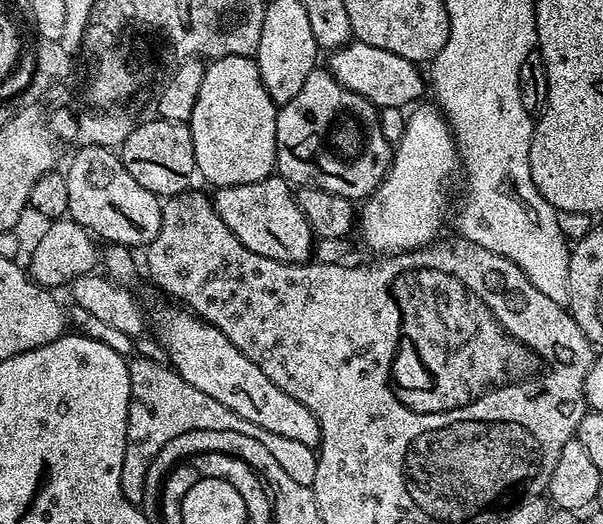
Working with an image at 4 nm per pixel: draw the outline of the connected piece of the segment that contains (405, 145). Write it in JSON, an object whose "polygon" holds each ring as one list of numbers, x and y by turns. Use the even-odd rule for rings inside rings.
{"polygon":[[431,103,423,104,407,113,405,132,394,144,392,165,358,212,358,224,361,229,364,227,365,242,377,248,380,254,423,248,439,237,436,235,444,224,444,211,448,208,444,180,450,179,455,172,457,175,461,167,456,140,444,113]]}

